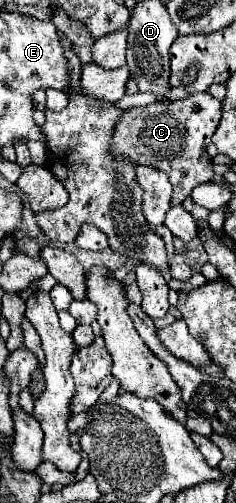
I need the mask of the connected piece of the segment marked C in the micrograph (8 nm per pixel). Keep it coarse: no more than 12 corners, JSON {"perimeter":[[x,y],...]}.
{"perimeter":[[220,101],[132,107],[112,151],[166,171],[180,205],[214,175]]}

